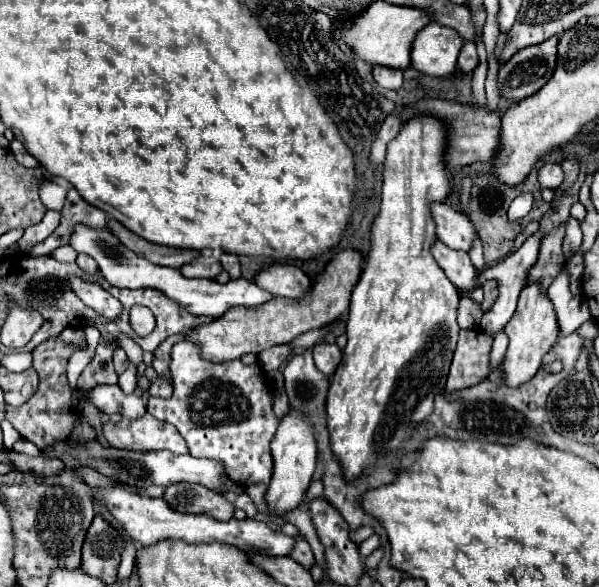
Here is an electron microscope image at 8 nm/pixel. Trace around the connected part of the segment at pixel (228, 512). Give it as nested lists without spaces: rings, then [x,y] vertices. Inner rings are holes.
[[[175,483],[165,489],[163,499],[179,513],[205,513],[219,521],[229,521],[235,509],[225,495],[195,483]]]

